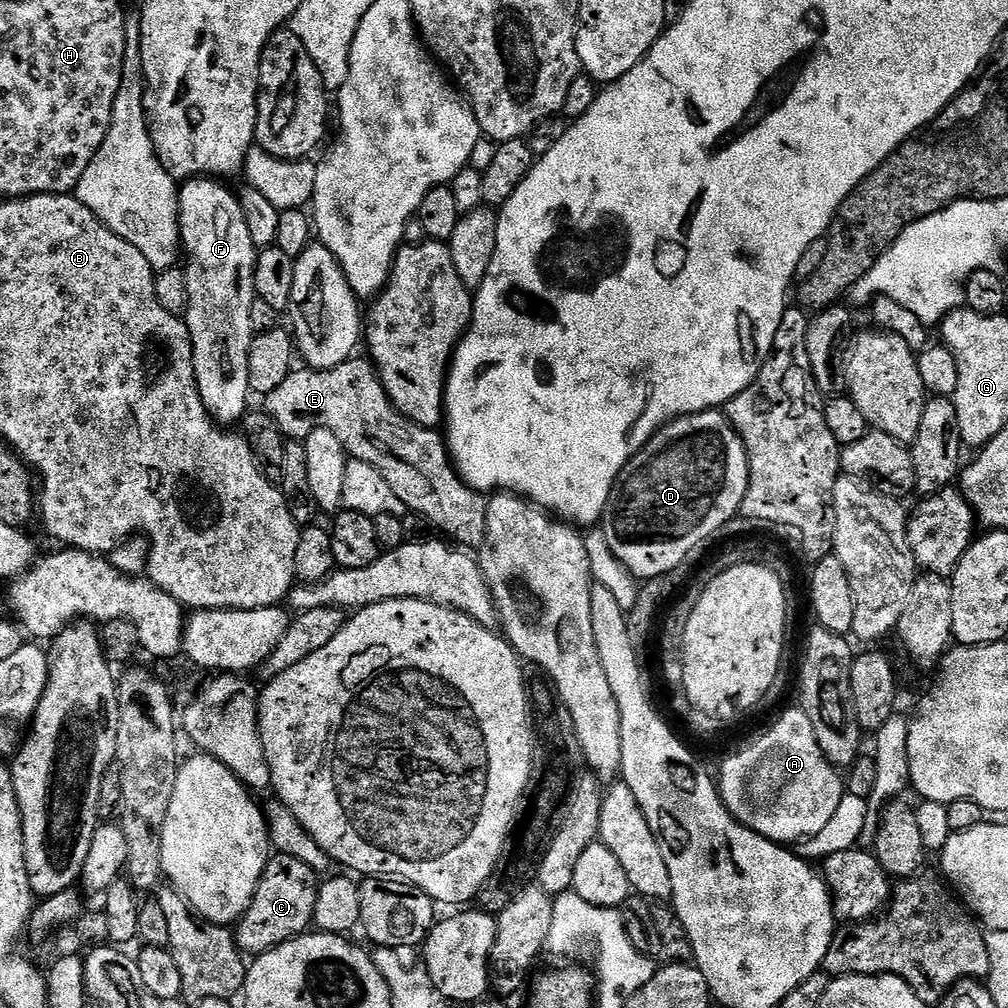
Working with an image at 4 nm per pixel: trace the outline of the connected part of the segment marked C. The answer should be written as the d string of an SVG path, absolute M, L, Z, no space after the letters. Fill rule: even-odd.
M273 855L264 867L254 898L234 928L236 944L245 954L259 954L307 933L318 902L318 874L293 856Z

